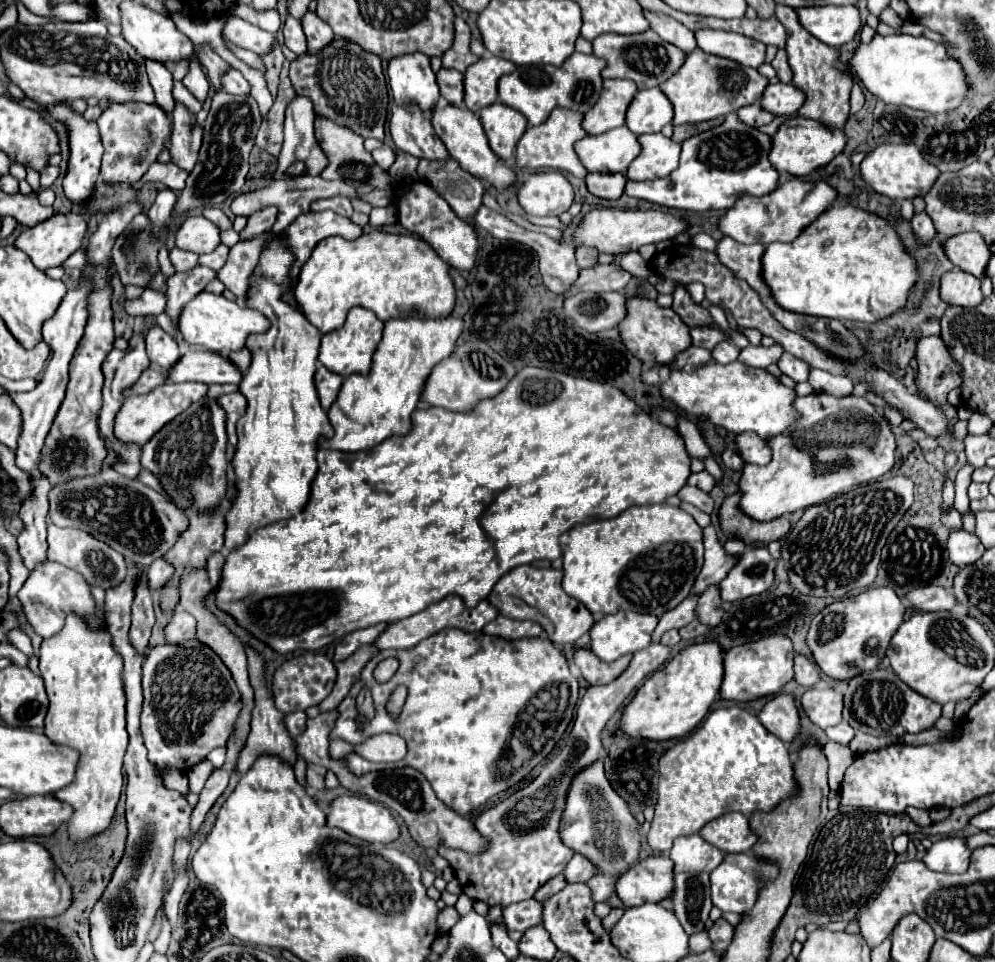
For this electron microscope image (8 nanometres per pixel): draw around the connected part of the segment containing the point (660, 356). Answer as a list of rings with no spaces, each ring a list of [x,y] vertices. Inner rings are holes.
[[[634,296],[628,302],[628,316],[620,322],[620,338],[628,350],[642,362],[658,362],[662,366],[670,366],[676,354],[688,350],[692,344],[690,328],[680,322],[680,316],[672,308],[656,306],[656,300],[648,300],[646,296]]]

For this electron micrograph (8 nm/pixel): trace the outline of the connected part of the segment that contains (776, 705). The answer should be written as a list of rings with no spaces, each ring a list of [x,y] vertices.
[[[780,694],[768,700],[758,718],[768,732],[786,744],[792,744],[800,738],[800,716],[790,694]]]

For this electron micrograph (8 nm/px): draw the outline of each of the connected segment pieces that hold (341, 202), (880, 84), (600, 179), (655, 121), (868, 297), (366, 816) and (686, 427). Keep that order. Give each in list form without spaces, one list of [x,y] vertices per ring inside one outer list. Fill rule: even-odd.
[[[334,196],[334,198],[326,198],[326,200],[316,200],[312,202],[310,210],[316,210],[316,212],[322,212],[322,210],[334,210],[336,214],[340,216],[352,216],[352,204],[348,198],[344,196]]]
[[[876,34],[870,44],[860,44],[848,64],[842,68],[852,78],[858,78],[878,100],[886,104],[902,104],[930,114],[956,108],[968,92],[962,66],[946,56],[946,48],[940,42],[932,42],[924,36],[914,38],[906,34]]]
[[[592,172],[586,176],[586,186],[596,198],[606,198],[606,200],[616,200],[624,194],[626,178],[624,174],[602,174],[602,172]]]
[[[660,88],[652,90],[640,90],[632,104],[628,106],[626,114],[626,126],[634,134],[646,134],[646,132],[660,132],[662,126],[666,126],[672,120],[672,104],[668,98],[660,92]]]
[[[854,206],[828,208],[824,214],[818,216],[816,222],[804,228],[794,242],[768,244],[762,260],[764,280],[770,286],[774,300],[782,308],[836,320],[856,320],[868,324],[884,320],[900,308],[904,308],[904,302],[908,302],[908,294],[912,292],[912,286],[916,286],[918,282],[918,262],[914,256],[908,256],[906,246],[902,244],[900,236],[890,226],[890,222],[874,212],[860,210]]]
[[[340,796],[332,802],[332,810],[328,814],[328,826],[336,826],[342,828],[344,832],[366,840],[366,842],[376,842],[376,844],[390,844],[394,840],[400,838],[400,826],[396,822],[396,818],[390,814],[390,810],[380,804],[380,802],[372,802],[368,798],[362,796]]]
[[[680,414],[680,416],[676,418],[676,422],[678,422],[678,432],[680,432],[680,436],[682,436],[684,442],[686,442],[686,450],[688,450],[688,454],[690,454],[690,458],[698,458],[698,460],[710,458],[712,454],[710,454],[710,450],[704,446],[704,440],[702,440],[700,432],[698,432],[698,428],[690,422],[690,418],[684,416],[684,414]]]

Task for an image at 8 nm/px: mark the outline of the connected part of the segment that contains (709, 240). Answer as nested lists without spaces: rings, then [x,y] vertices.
[[[696,234],[696,236],[692,238],[692,244],[694,244],[696,248],[704,248],[704,250],[716,252],[716,240],[714,240],[712,236],[708,236],[708,234]]]

